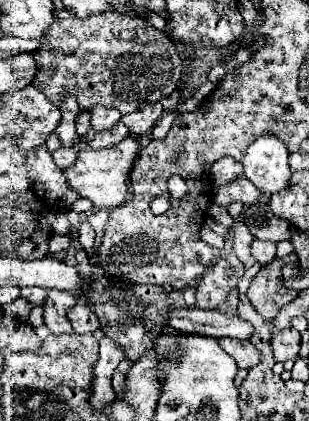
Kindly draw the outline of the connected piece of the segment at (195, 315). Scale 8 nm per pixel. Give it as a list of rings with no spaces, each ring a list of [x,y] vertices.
[[[172,309],[166,325],[182,331],[196,333],[206,337],[236,337],[250,339],[254,327],[240,319],[238,315],[224,315],[220,311],[204,311],[204,309]]]

